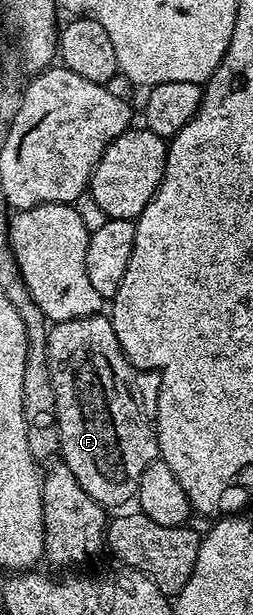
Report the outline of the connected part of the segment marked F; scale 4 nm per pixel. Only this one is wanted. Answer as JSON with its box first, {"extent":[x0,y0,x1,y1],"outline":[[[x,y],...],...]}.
{"extent":[48,314,158,506],"outline":[[[97,314],[86,318],[61,320],[48,330],[48,365],[50,378],[54,382],[56,399],[56,431],[60,433],[62,462],[78,478],[78,486],[94,498],[94,502],[105,506],[124,504],[135,497],[142,482],[142,473],[158,459],[156,433],[153,425],[140,413],[128,379],[134,369],[120,349],[114,326],[107,315]]]}

